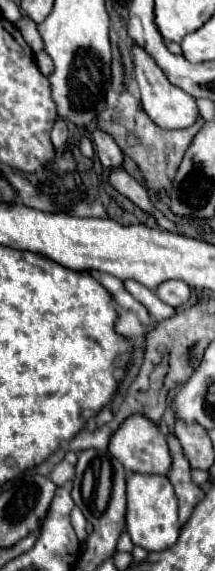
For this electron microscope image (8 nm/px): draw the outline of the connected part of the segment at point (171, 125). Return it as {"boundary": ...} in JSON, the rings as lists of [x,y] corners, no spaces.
{"boundary":[[[133,47],[131,49],[133,53],[133,63],[135,63],[135,77],[137,77],[137,83],[139,83],[139,93],[141,93],[141,105],[143,105],[143,111],[149,115],[149,119],[163,127],[163,129],[183,129],[183,127],[191,127],[197,119],[199,119],[199,107],[197,107],[197,101],[187,95],[183,89],[171,85],[163,71],[155,65],[155,61],[151,59],[151,55],[145,51],[145,49],[139,49],[139,47]]]}

